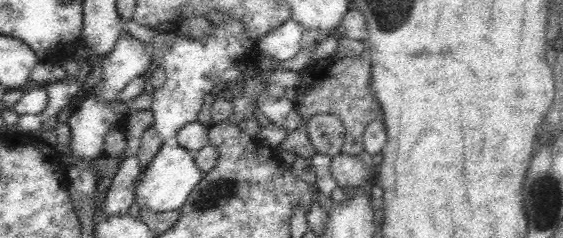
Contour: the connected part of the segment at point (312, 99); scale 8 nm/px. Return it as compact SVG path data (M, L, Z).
M339 39L339 48L330 58L309 64L300 72L300 80L293 100L294 109L306 122L315 114L329 113L337 115L344 124L346 135L342 152L347 156L364 155L364 133L369 122L384 116L371 87L372 65L369 45L363 40Z

